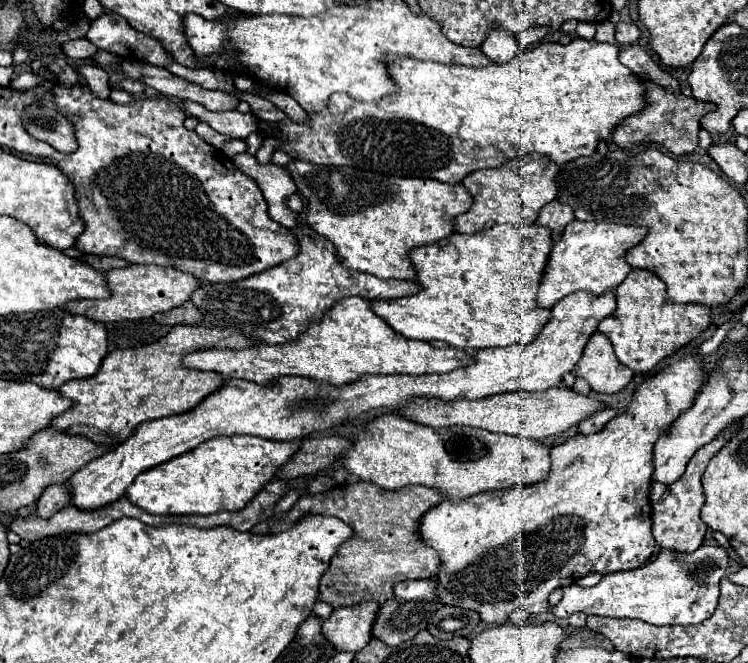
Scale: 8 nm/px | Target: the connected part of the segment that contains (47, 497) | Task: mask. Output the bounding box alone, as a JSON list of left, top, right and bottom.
[36,484,70,520]

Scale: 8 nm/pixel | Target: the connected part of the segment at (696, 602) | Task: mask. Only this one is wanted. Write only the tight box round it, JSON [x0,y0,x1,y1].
[548,546,728,626]

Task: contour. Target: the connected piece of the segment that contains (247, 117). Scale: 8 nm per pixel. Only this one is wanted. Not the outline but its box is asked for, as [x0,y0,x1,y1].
[184,100,258,140]

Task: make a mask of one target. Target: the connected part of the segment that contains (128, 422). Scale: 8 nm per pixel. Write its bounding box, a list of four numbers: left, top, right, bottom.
[52,326,256,446]

